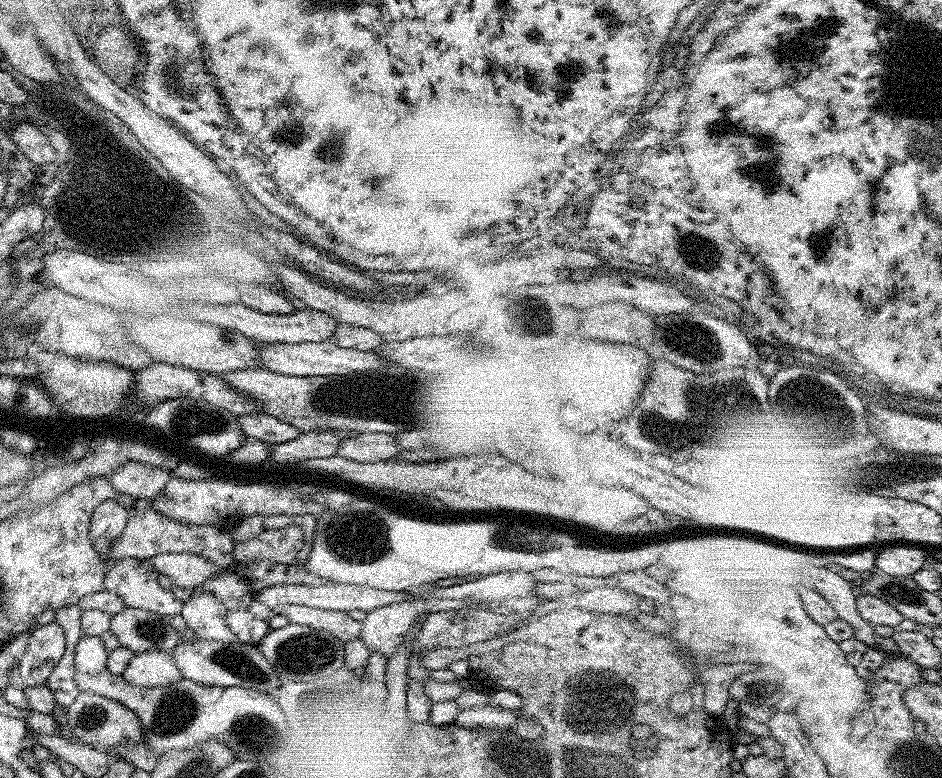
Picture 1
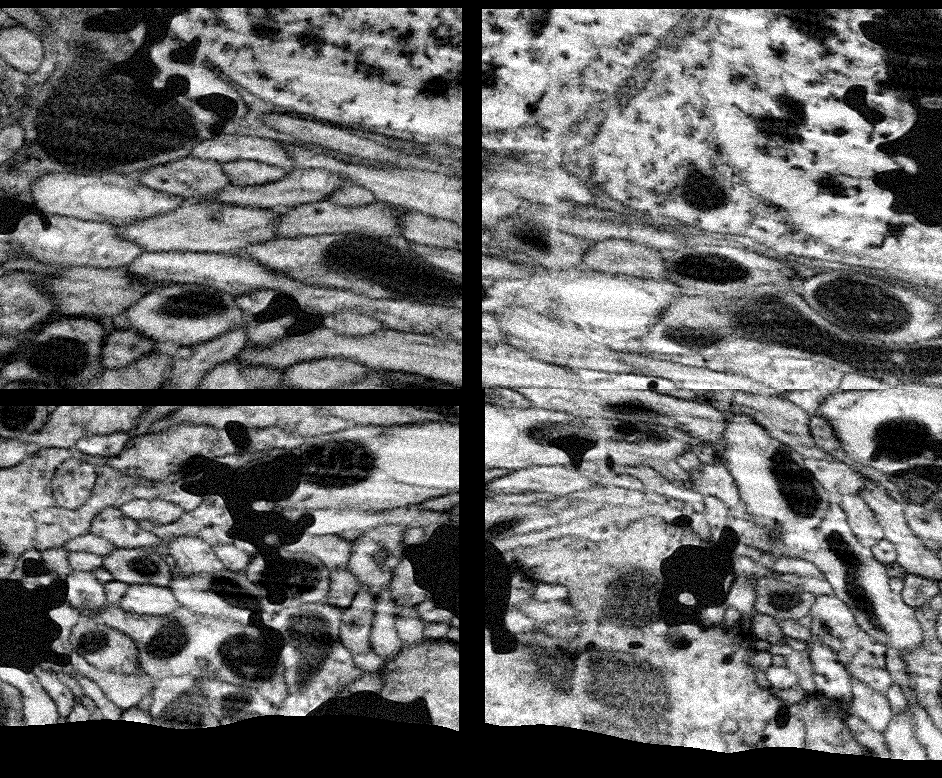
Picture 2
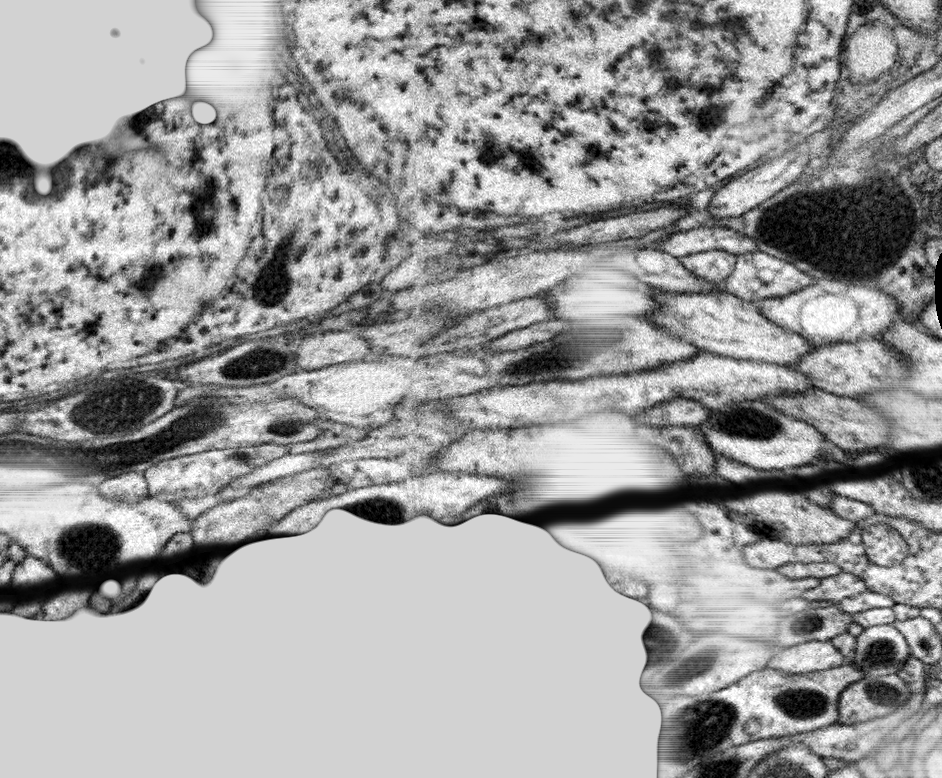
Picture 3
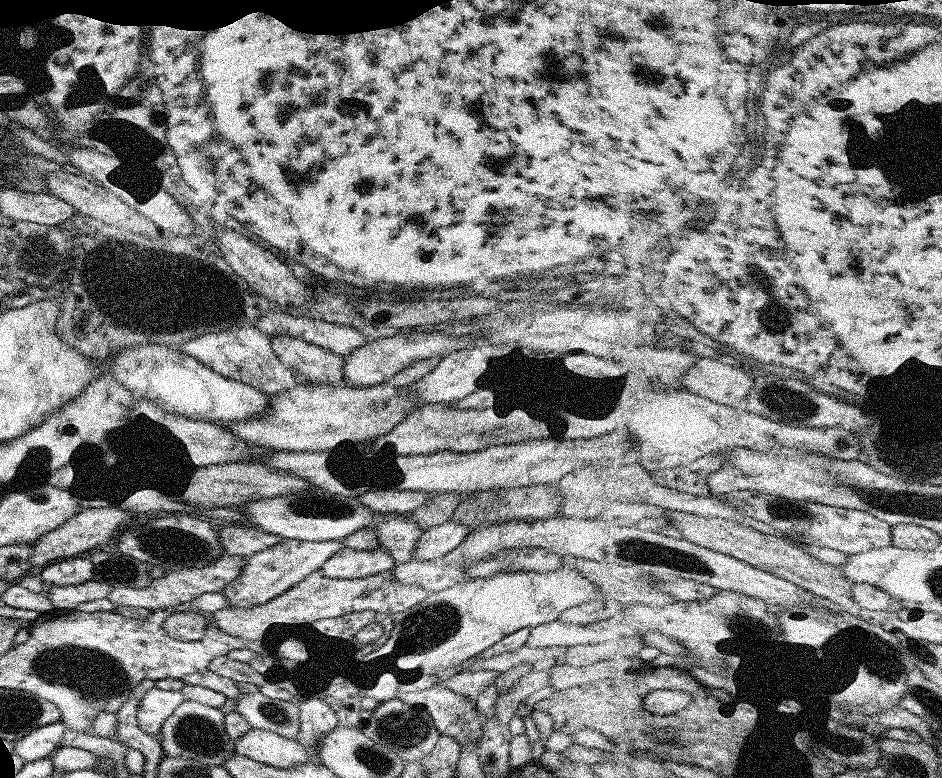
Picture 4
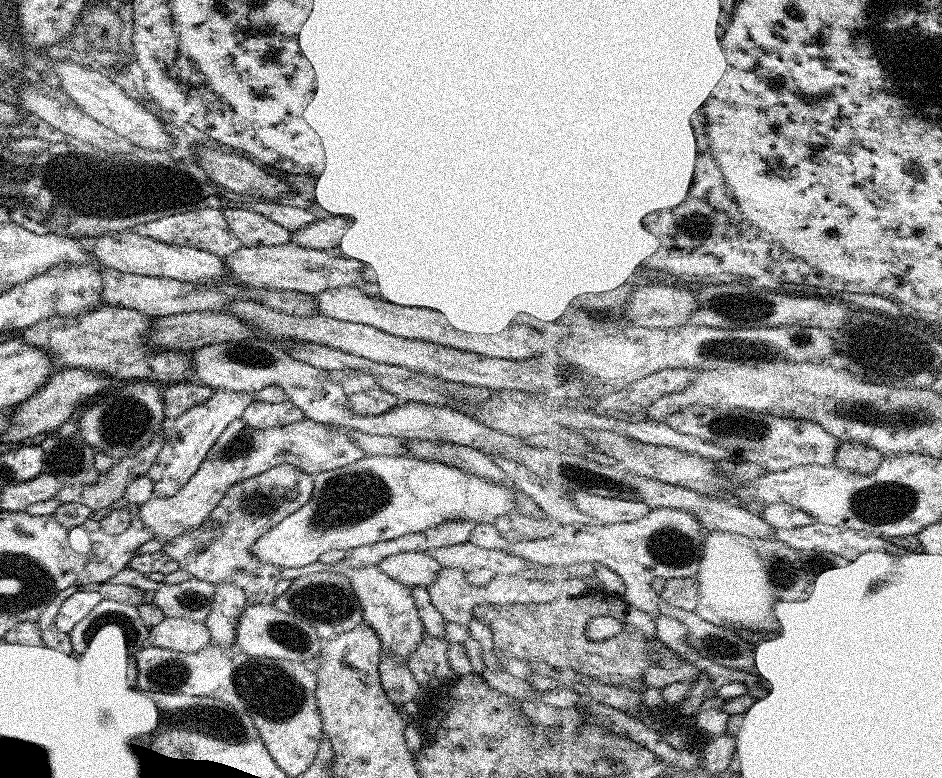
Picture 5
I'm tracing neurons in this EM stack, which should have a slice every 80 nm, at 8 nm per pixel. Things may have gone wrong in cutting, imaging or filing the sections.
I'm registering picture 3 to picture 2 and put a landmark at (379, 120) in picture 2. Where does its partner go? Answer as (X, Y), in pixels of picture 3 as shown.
(592, 198)

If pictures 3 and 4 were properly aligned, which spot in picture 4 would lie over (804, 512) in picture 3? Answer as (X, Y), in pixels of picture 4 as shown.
(264, 609)

